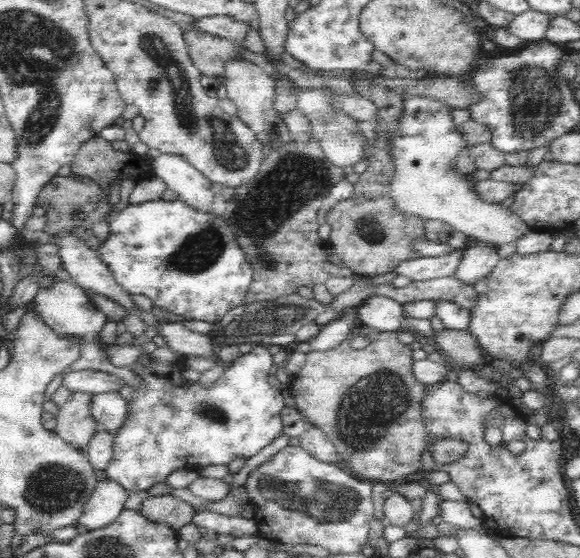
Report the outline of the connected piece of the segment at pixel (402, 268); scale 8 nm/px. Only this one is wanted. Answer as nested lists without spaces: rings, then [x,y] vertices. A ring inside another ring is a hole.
[[[455,249],[454,252],[444,256],[420,257],[402,262],[396,268],[394,275],[406,276],[413,281],[430,280],[438,277],[453,276],[460,262],[463,249]]]

